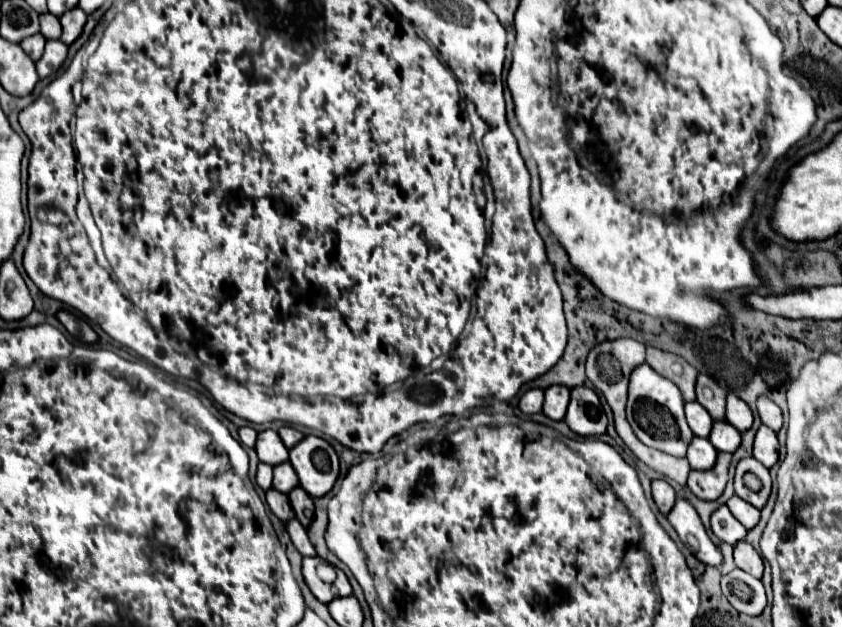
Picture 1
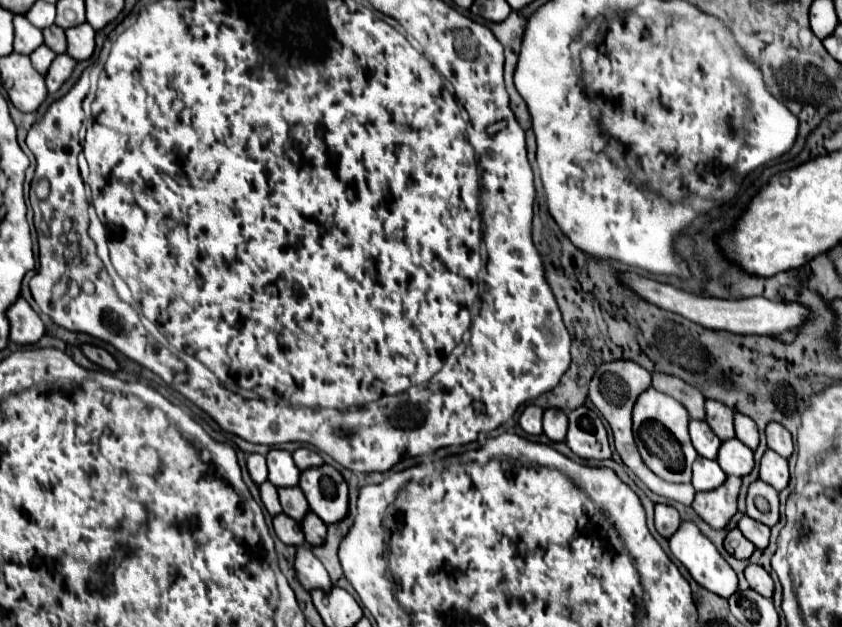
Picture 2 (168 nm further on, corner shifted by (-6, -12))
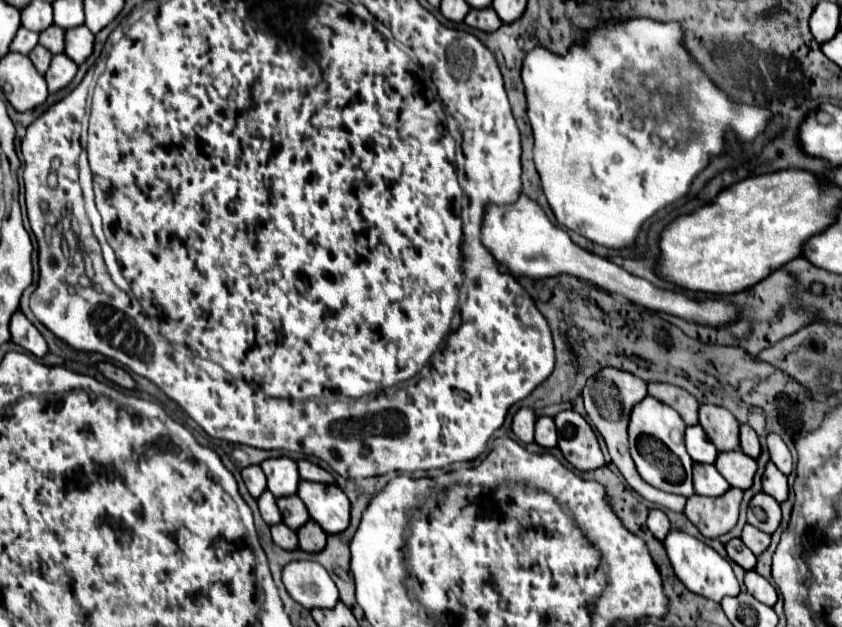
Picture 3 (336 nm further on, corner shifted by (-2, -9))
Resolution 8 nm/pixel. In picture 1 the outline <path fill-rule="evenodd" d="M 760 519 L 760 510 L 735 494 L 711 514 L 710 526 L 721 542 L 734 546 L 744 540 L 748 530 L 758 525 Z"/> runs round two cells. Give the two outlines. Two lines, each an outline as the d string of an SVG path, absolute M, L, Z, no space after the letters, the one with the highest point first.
M736 494L727 501L726 506L733 517L738 519L739 523L747 530L751 530L759 524L761 519L760 510L747 503L747 501L743 501Z
M726 505L719 507L711 514L710 526L713 533L724 543L735 545L744 540L748 530L739 523L738 519L733 517Z

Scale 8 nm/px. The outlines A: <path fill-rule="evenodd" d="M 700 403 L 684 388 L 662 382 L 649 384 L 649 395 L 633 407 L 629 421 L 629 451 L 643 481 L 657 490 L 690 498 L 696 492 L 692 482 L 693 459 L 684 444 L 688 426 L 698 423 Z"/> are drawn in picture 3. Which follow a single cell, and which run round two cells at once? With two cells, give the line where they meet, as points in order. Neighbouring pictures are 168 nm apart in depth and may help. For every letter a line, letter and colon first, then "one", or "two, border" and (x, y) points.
A: two, border (648, 395), (670, 405), (687, 426)

